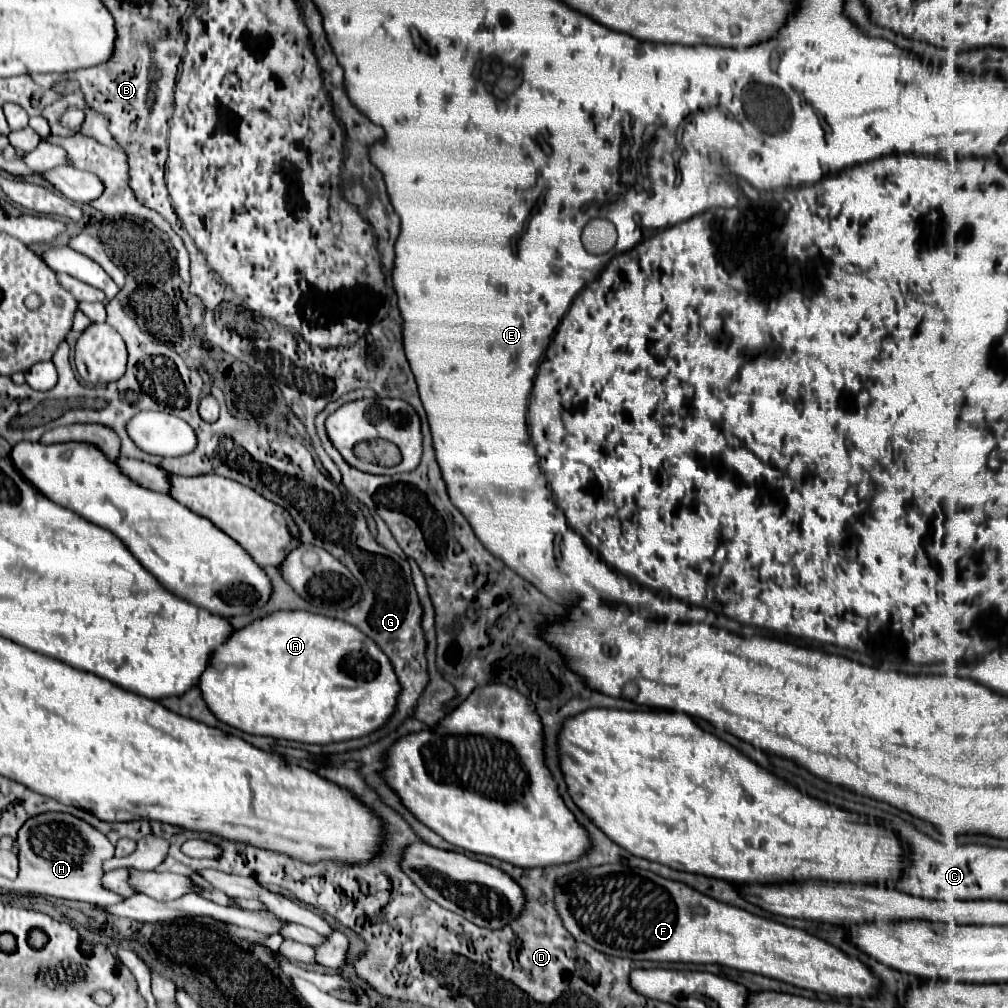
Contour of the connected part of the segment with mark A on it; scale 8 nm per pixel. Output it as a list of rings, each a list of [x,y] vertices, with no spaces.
[[[305,610],[273,612],[263,620],[235,630],[233,638],[219,646],[199,680],[211,712],[225,724],[247,734],[273,736],[305,744],[329,744],[363,738],[389,722],[397,708],[401,684],[387,654],[355,626],[311,614]]]

